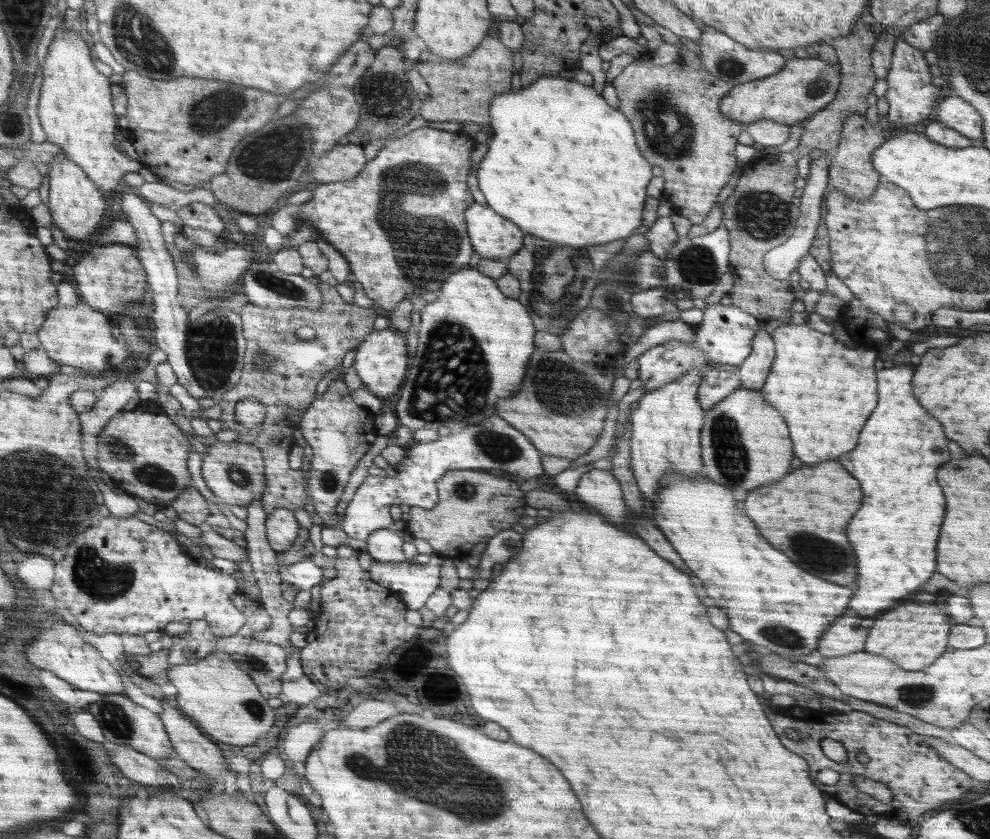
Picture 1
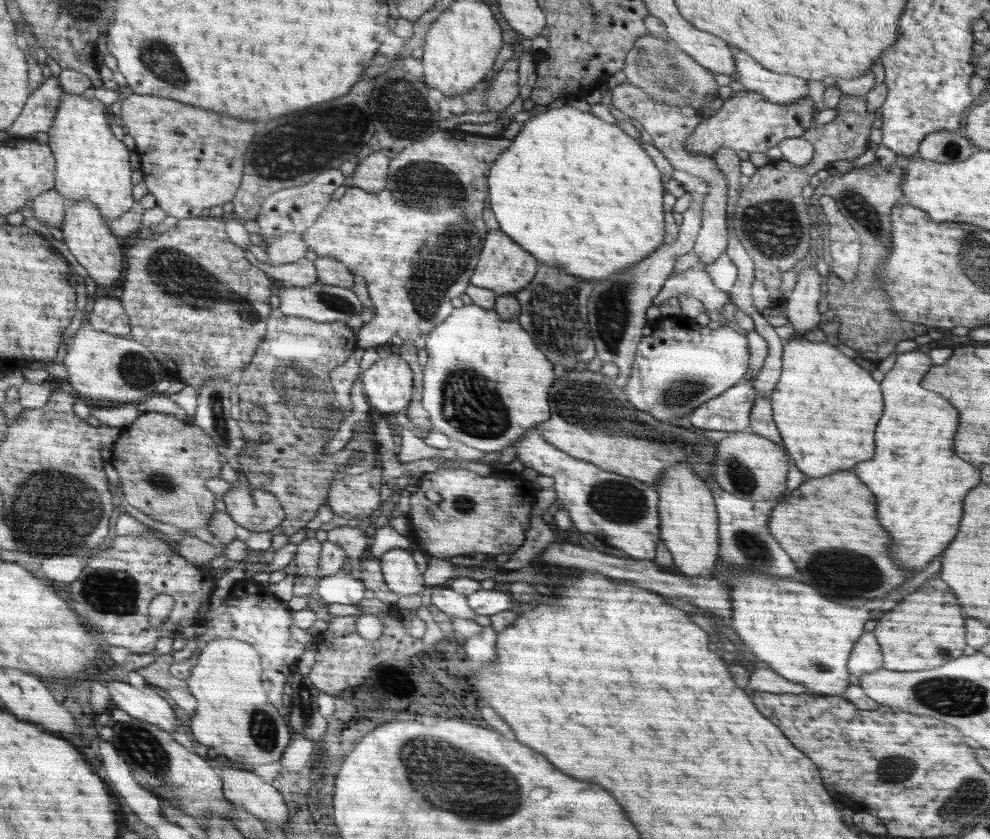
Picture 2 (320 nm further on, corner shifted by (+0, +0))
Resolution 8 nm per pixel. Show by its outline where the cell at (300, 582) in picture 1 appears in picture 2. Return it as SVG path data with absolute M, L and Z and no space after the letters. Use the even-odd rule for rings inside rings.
M342 570L338 574L321 577L315 588L315 594L327 605L358 605L364 598L364 591L365 586L360 579Z

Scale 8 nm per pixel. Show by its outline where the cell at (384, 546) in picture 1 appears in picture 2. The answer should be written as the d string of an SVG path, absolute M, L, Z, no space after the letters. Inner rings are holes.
M392 548L379 556L386 586L395 596L412 596L424 590L422 574L416 568L412 554L402 548Z

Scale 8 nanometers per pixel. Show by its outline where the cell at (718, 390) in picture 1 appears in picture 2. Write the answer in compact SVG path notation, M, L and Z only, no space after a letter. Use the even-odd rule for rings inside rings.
M743 379L726 392L695 408L688 418L692 426L702 430L747 430L757 395L753 383Z

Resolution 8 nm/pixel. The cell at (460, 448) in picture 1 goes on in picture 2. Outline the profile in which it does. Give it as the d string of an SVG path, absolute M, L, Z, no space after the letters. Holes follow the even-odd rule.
M528 432L528 436L524 436L524 440L514 446L514 460L520 460L525 467L533 468L540 475L551 476L557 481L553 486L556 500L568 513L574 526L582 533L594 535L608 546L620 548L632 558L636 556L640 560L654 560L661 540L660 496L656 490L644 481L572 458L536 434L538 432Z

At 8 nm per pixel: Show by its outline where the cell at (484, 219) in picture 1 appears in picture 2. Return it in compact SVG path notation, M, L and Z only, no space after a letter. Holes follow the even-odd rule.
M500 229L488 230L487 240L480 255L479 267L472 275L471 283L478 288L489 288L497 295L514 294L516 295L533 282L540 266L537 258L527 249L522 248L510 236L504 234Z

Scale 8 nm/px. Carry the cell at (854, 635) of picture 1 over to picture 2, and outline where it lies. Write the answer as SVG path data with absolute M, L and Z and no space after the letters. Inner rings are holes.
M862 634L848 657L848 672L860 678L882 668L882 654L874 634Z

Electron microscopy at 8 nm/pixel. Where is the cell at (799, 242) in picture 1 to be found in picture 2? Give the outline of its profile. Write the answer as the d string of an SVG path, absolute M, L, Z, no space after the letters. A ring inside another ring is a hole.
M812 262L807 263L798 275L794 291L787 299L784 311L790 326L794 328L794 338L803 337L809 330L817 328L821 314L817 306L820 298L824 296L823 287L821 276Z

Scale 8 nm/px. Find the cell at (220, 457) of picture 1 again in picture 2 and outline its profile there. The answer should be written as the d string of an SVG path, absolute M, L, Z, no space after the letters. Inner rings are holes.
M241 478L222 499L227 513L237 525L247 531L268 532L274 530L286 518L279 499L272 492L254 488Z

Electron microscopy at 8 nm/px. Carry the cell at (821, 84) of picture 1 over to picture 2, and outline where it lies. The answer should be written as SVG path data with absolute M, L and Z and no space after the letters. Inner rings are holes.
M745 91L734 92L729 100L724 101L720 110L708 120L703 120L692 135L685 140L685 149L693 154L713 156L719 148L725 146L744 152L763 152L778 146L787 138L807 136L812 128L815 102L810 96L790 104L778 104L766 101L759 93Z

